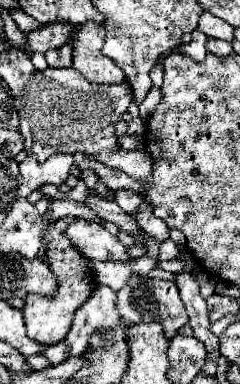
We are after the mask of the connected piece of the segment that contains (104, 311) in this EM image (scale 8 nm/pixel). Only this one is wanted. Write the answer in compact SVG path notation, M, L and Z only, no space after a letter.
M93 282L93 292L85 300L85 304L75 312L73 326L65 336L63 344L69 348L71 356L81 356L89 348L89 334L97 328L111 328L121 324L119 312L115 308L115 292L105 286Z

